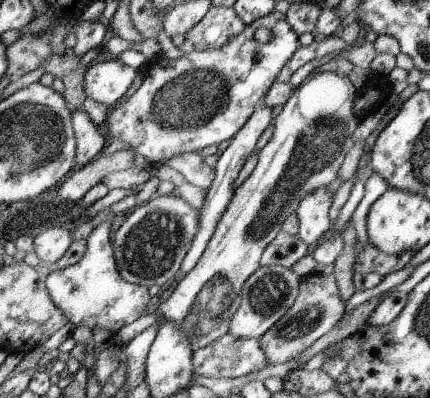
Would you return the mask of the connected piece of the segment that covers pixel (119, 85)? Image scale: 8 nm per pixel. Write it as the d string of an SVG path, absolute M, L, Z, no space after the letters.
M118 59L94 63L84 73L84 96L110 109L125 95L136 74Z

